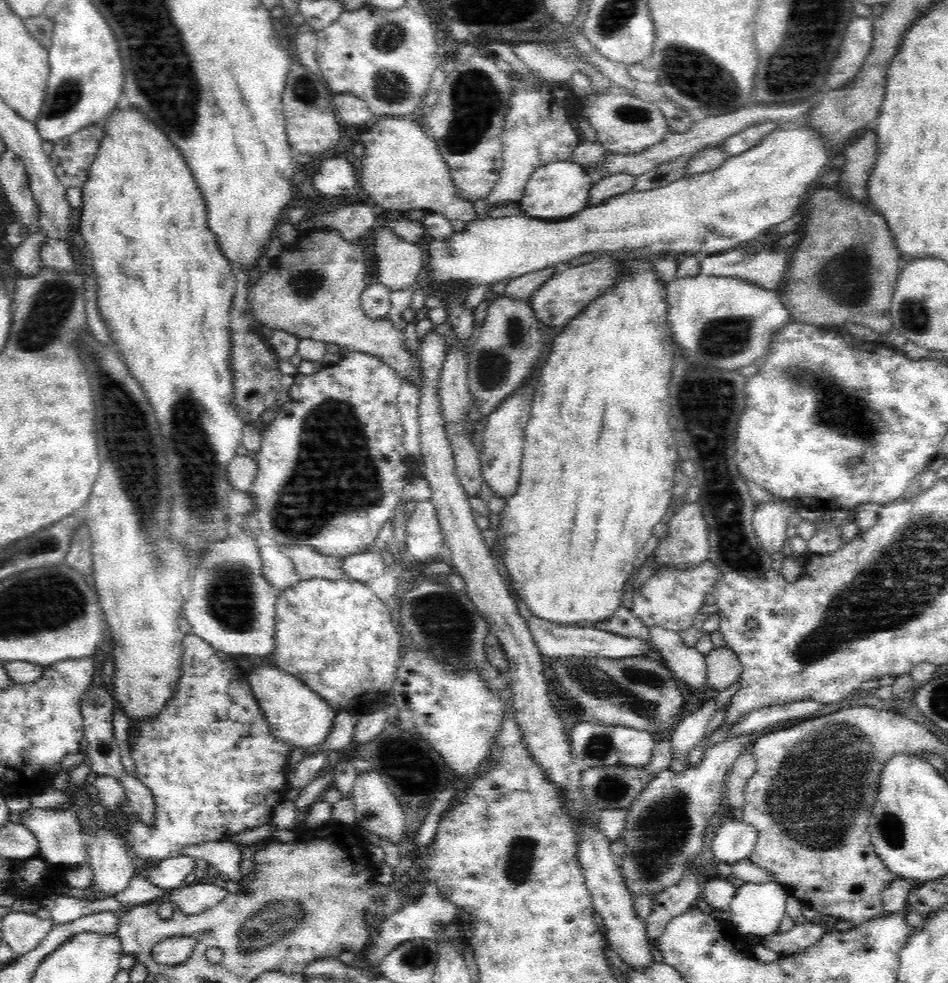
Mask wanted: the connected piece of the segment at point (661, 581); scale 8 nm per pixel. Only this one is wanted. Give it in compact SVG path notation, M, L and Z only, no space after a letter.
M704 560L700 566L692 570L681 570L673 566L662 566L646 582L639 585L636 594L628 603L632 612L640 618L644 626L661 626L673 632L682 632L690 628L700 614L700 606L711 601L712 590L716 588L716 582L723 578L723 574L711 564L710 560Z

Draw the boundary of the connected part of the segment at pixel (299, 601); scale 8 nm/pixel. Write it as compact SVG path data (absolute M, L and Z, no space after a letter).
M301 580L278 594L275 627L276 648L269 666L294 675L338 712L379 702L396 678L401 636L386 604L366 583Z

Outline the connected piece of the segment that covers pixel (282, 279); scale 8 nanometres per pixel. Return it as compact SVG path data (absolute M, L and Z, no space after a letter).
M322 227L309 230L306 234L298 236L294 244L284 245L281 254L271 260L268 271L260 273L258 280L251 284L247 290L248 308L264 328L285 330L299 340L322 341L337 344L349 351L372 353L390 365L402 380L410 379L419 388L421 383L419 349L416 350L417 353L410 355L404 346L404 332L397 331L389 318L379 320L368 318L361 307L361 294L367 288L364 280L368 270L364 259L364 250L358 241L346 241L338 229Z

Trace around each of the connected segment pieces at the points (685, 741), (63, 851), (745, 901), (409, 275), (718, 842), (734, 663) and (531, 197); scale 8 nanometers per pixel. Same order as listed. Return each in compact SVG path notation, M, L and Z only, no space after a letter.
M716 694L707 695L701 709L682 717L673 728L671 734L671 763L669 769L676 774L685 772L692 766L688 765L688 754L696 742L704 738L708 722L716 711Z
M31 806L15 817L30 829L39 842L40 854L56 865L56 869L66 871L88 862L89 847L86 847L82 839L83 829L78 820L78 811L74 812L71 807L62 809Z
M782 883L743 884L736 888L736 896L730 902L730 921L742 937L775 933L786 914L788 896Z
M378 223L374 228L378 280L391 291L408 290L416 283L422 268L422 250L394 233L390 225Z
M728 819L713 832L711 848L714 862L730 866L739 860L749 858L758 842L758 829L739 819Z
M714 649L706 654L706 667L708 667L707 685L715 692L728 690L741 678L743 671L740 659L728 649Z
M571 160L550 162L532 173L524 188L524 198L520 198L523 214L546 220L568 219L573 214L586 209L590 190L596 180L585 172L585 168Z

